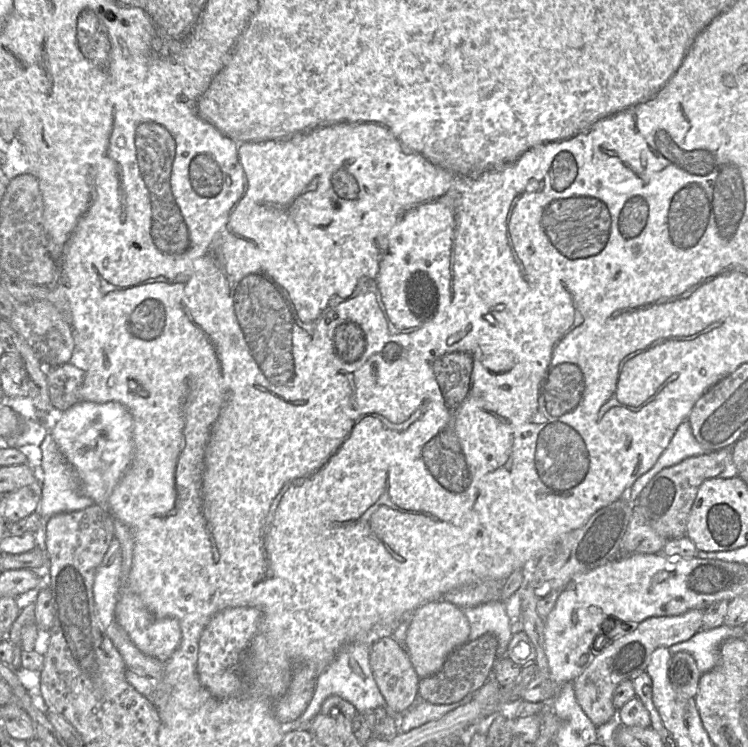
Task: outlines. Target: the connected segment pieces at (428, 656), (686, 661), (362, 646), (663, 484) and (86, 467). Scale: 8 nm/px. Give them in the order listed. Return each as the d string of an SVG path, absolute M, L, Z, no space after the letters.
M438 600L419 606L410 617L404 648L410 662L421 678L427 678L441 670L447 657L469 641L470 624L461 607Z
M678 652L671 657L669 679L676 691L695 698L701 676L695 659L688 652Z
M353 642L343 646L328 666L318 674L312 698L304 711L297 719L281 723L282 731L308 731L311 720L320 713L323 702L332 695L337 695L347 700L356 708L357 713L373 711L377 707L385 708L387 715L400 716L387 707L374 679L369 661L370 646L363 642Z
M732 447L710 451L707 454L687 458L680 463L662 469L645 486L634 505L643 509L647 523L665 539L676 539L686 535L687 521L701 484L722 473L732 462Z
M79 401L47 427L59 450L76 471L82 492L111 513L108 499L129 467L134 452L133 419L129 411L115 401Z

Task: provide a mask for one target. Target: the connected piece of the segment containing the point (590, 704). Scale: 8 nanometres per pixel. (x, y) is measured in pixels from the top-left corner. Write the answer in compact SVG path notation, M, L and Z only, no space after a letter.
M691 609L676 616L648 618L640 622L634 631L614 640L596 655L580 676L572 682L578 704L596 727L605 724L617 714L613 705L613 694L618 684L626 679L634 679L645 671L655 649L669 648L676 643L687 641L701 631L704 609Z

